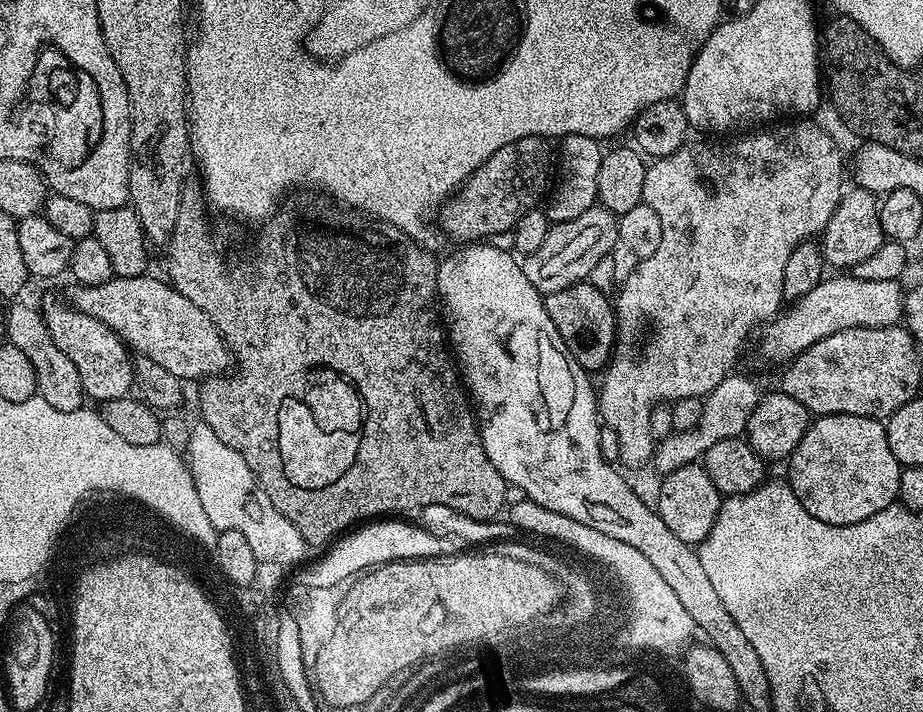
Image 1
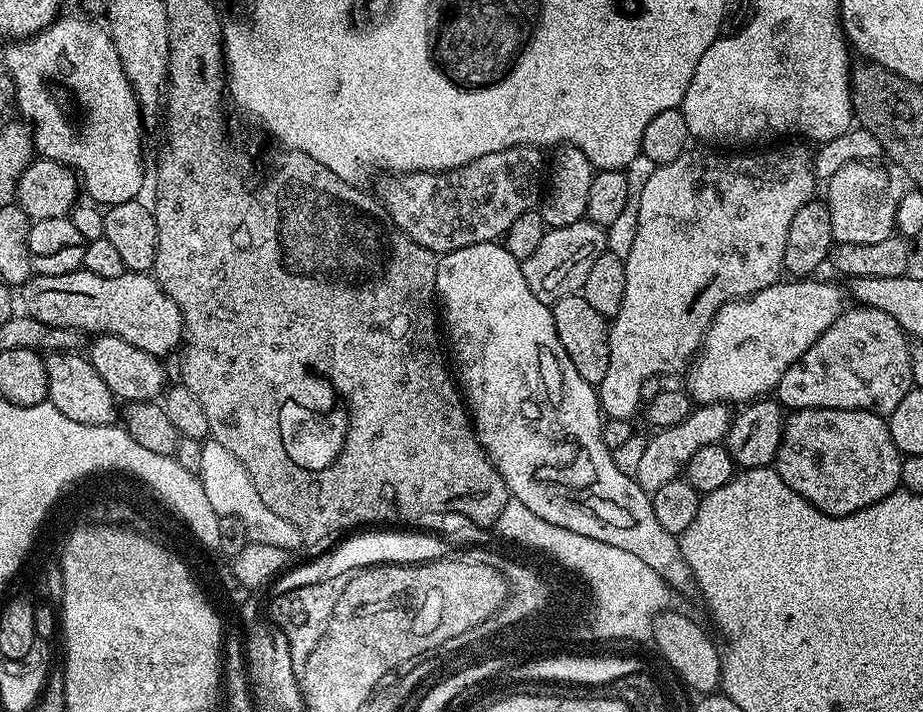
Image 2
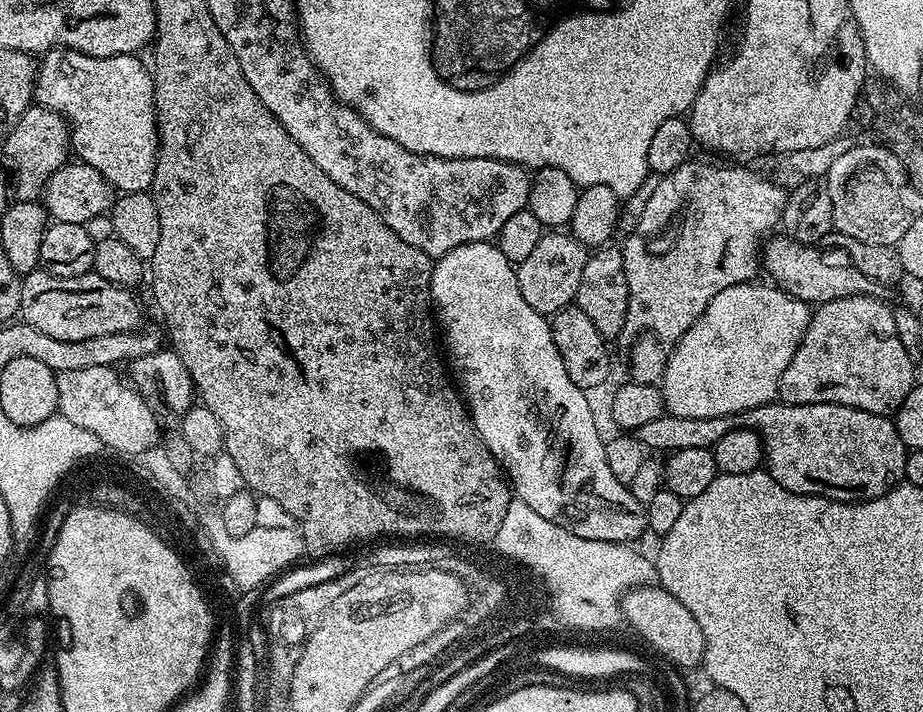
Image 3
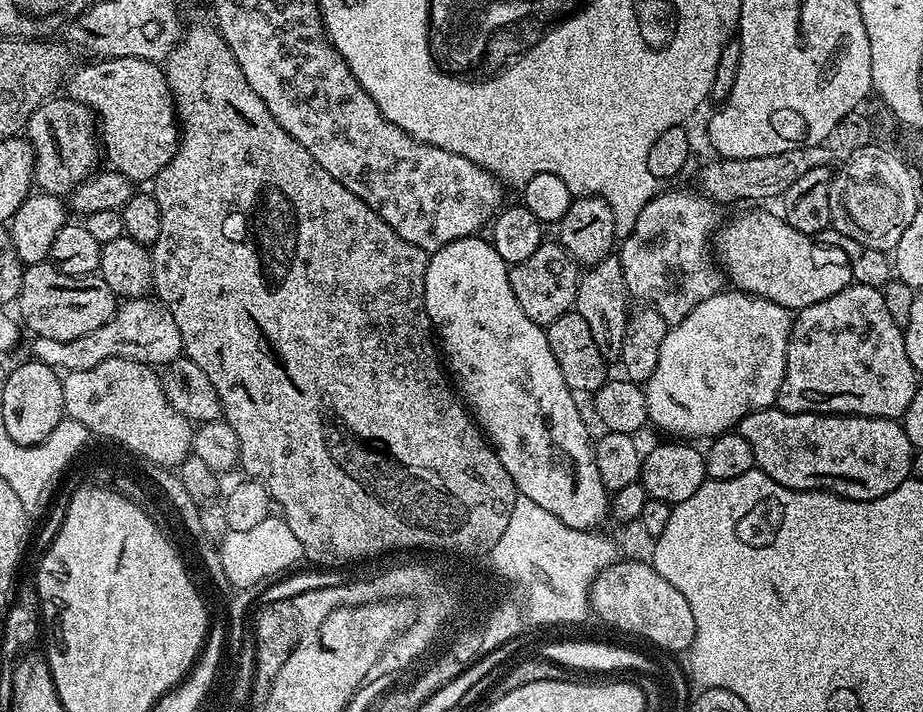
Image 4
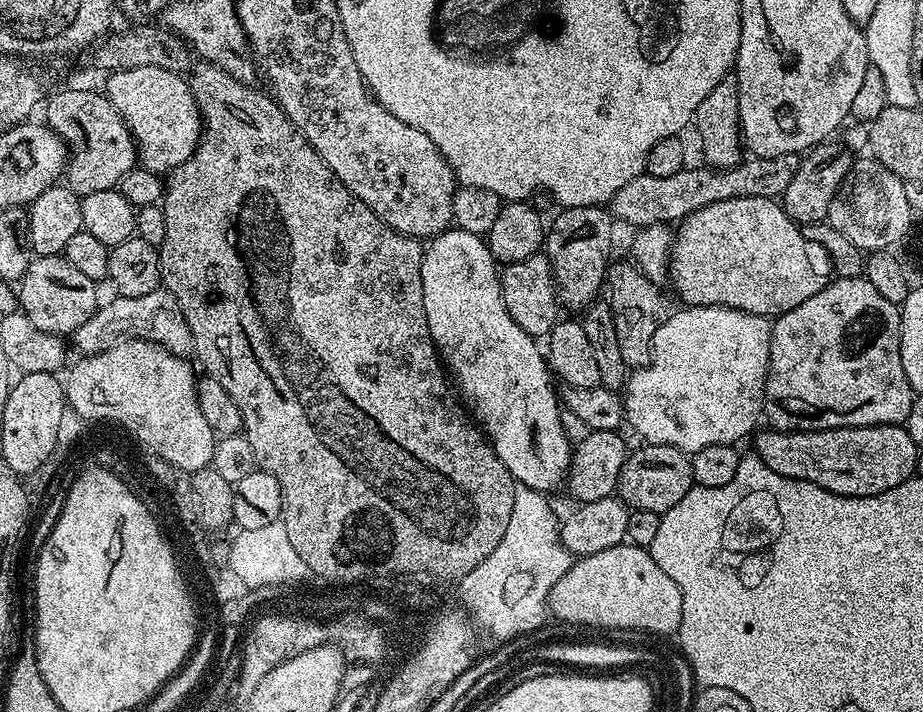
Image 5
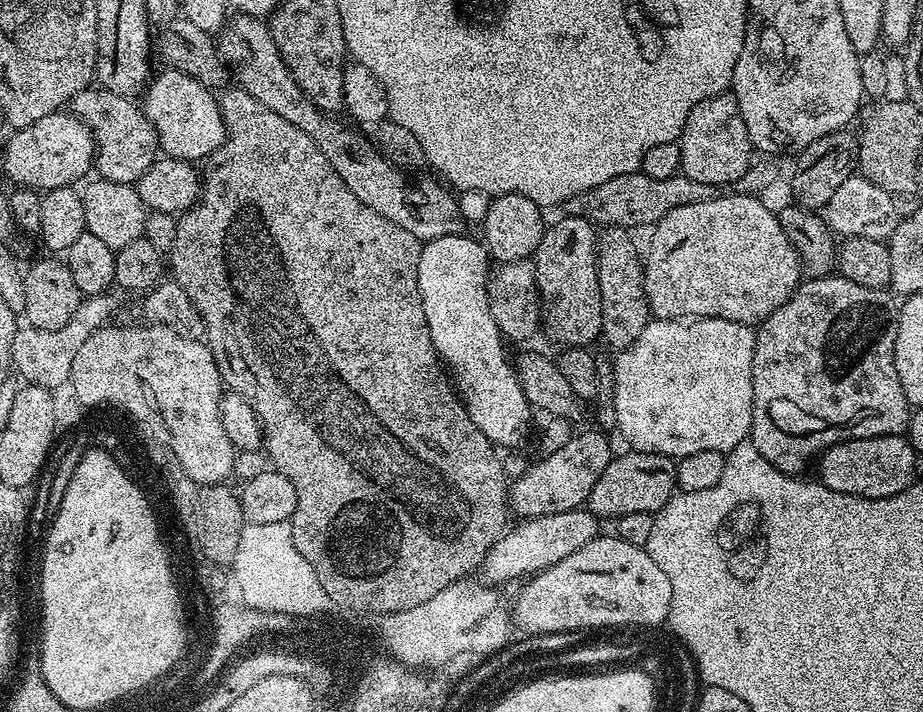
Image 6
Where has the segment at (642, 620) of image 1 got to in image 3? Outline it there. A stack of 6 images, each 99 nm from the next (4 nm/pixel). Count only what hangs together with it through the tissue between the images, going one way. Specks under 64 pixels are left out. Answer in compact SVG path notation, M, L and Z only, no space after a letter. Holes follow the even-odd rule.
M512 498L493 540L501 556L514 556L546 574L554 588L556 616L574 626L606 626L616 618L616 598L628 585L656 580L655 563L623 541L581 538L557 523L537 514L526 502Z

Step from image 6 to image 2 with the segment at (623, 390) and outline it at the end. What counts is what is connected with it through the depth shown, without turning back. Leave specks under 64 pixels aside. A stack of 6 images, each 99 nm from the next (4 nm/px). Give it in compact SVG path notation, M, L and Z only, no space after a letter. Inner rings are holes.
M792 278L787 281L789 284L777 282L718 309L687 373L686 391L697 405L744 406L775 393L782 374L845 311L843 290L836 284L823 284L816 279Z

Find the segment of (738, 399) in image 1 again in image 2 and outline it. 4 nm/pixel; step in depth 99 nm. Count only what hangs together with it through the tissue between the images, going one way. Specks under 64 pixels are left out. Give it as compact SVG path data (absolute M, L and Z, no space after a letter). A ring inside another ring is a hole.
M701 404L693 407L692 413L682 422L669 428L653 431L652 437L644 440L646 450L636 471L635 480L646 493L657 492L666 482L677 479L687 469L690 458L707 444L719 444L732 425L733 409L726 404Z

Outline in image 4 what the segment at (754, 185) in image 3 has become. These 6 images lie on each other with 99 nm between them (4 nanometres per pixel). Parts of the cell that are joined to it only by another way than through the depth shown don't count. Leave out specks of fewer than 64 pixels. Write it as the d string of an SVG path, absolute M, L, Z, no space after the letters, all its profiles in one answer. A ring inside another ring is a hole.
M661 191L653 200L646 202L642 214L638 214L638 222L634 222L632 233L623 237L619 245L618 257L629 297L636 299L637 296L640 302L662 314L669 326L682 322L682 318L686 318L686 314L690 314L698 302L721 291L722 272L713 256L714 233L722 224L719 211L721 209L711 196Z

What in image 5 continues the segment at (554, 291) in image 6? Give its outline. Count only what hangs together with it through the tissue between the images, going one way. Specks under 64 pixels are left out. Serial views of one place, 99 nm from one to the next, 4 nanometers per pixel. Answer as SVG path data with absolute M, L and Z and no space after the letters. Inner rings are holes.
M578 206L557 211L556 221L546 232L546 255L552 264L552 277L556 279L556 290L561 305L568 308L587 309L601 295L606 284L606 273L610 267L608 251L612 248L612 224L614 220L603 207Z

